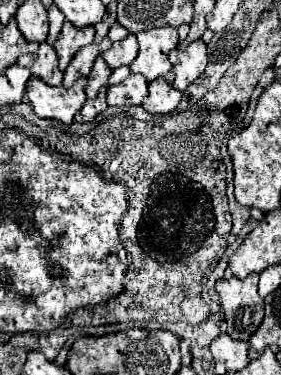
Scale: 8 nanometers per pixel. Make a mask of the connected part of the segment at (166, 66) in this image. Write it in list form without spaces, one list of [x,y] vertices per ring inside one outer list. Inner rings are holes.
[[[153,28],[135,34],[139,42],[139,54],[131,64],[133,74],[143,74],[147,82],[153,82],[159,76],[171,72],[169,52],[177,46],[177,30],[167,28]]]

